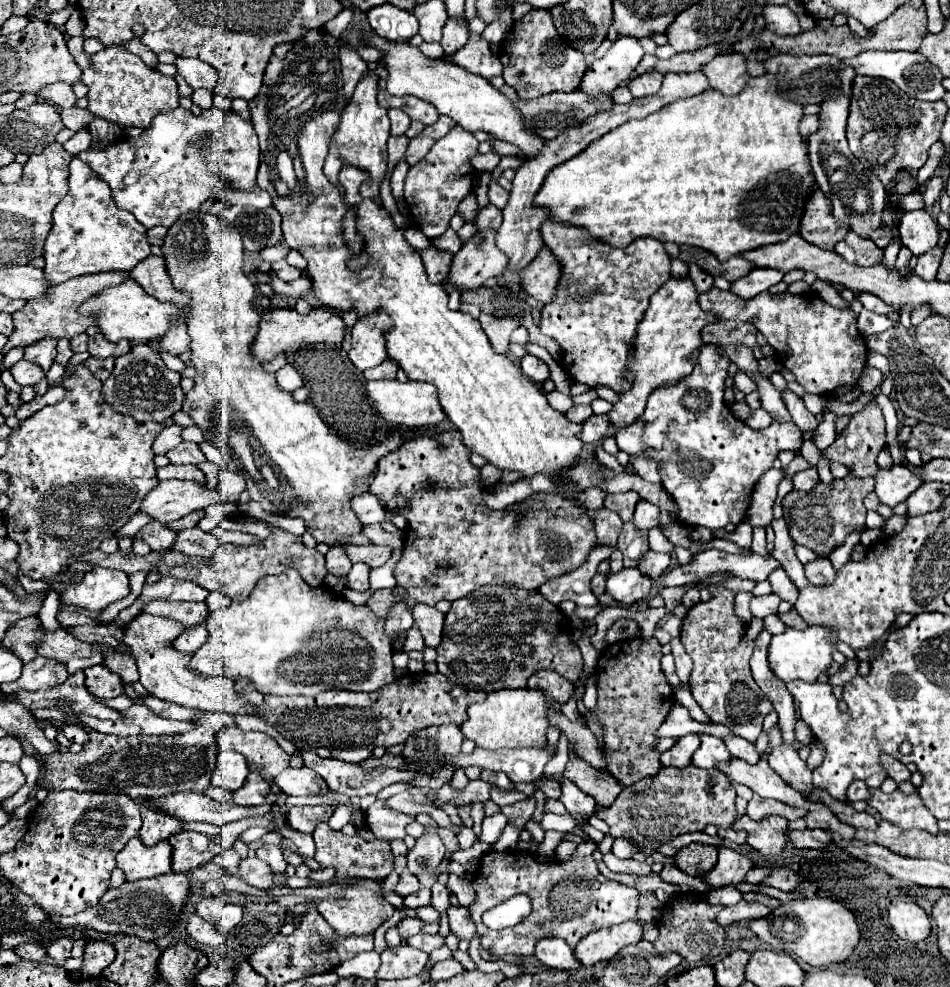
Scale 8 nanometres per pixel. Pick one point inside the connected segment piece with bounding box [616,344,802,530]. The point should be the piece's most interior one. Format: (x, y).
(710, 461)

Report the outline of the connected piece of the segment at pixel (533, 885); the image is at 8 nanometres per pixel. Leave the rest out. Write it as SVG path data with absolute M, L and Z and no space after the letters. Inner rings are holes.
M490 850L480 858L480 868L476 880L472 882L472 888L476 892L476 902L468 910L478 928L480 944L492 956L498 958L508 954L530 956L534 952L536 942L540 938L550 938L550 936L558 936L566 940L570 948L576 948L576 944L590 932L610 928L614 926L616 920L620 920L620 924L630 920L636 914L640 900L640 892L636 888L604 878L590 856L570 858L564 862L538 862L534 856L522 852ZM516 892L530 896L532 900L530 916L512 928L504 928L504 930L486 928L482 922L482 914L502 904L504 900L512 898Z

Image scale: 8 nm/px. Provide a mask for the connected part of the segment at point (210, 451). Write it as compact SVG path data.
M202 442L202 444L200 444L200 448L202 448L202 452L206 454L206 460L210 460L210 462L214 462L214 464L218 464L218 466L224 466L224 464L226 464L226 460L224 460L222 452L220 452L220 450L216 450L210 442Z

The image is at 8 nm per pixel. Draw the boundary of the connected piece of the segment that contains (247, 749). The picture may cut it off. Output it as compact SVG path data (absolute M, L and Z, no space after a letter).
M230 726L224 728L222 732L218 732L218 744L220 748L226 750L236 750L240 754L246 756L248 768L258 766L262 768L262 778L272 784L274 778L290 766L292 756L286 754L276 740L272 740L270 736L262 734L262 732L244 732L238 726Z

